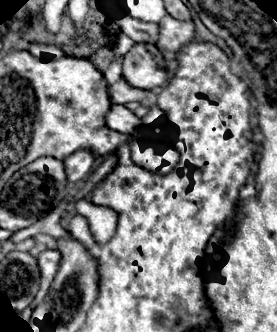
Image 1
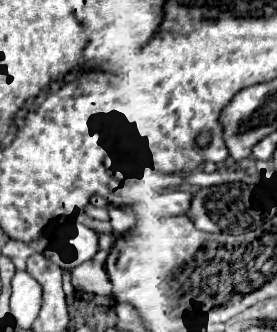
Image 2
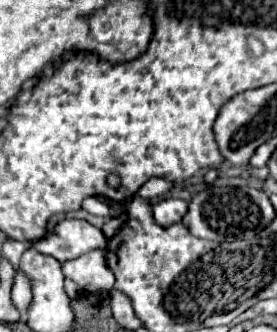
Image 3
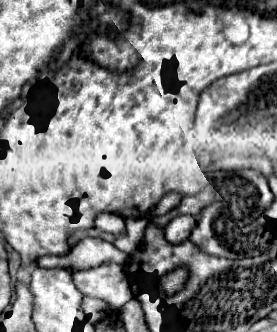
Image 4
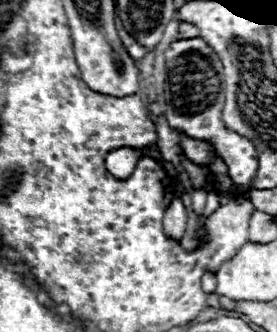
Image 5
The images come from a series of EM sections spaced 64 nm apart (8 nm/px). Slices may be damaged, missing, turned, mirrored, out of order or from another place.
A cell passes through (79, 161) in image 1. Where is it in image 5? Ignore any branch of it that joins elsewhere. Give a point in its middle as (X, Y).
(200, 151)

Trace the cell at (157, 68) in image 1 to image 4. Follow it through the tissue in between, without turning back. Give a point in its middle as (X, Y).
(91, 252)

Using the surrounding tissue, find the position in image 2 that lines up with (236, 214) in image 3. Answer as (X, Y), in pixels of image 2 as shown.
(235, 207)

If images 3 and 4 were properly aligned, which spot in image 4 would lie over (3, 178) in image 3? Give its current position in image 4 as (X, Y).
(18, 191)

